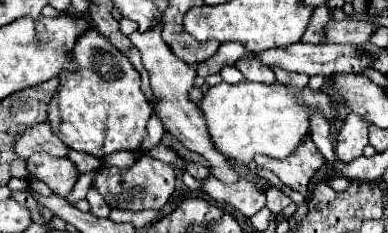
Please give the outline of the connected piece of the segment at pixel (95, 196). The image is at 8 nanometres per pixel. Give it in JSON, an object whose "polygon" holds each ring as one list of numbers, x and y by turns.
{"polygon":[[92,187,92,189,86,193,86,201,90,203,90,211,92,211,96,217,108,217,110,207,108,207,108,203,104,201,104,197,96,191,96,187]]}

